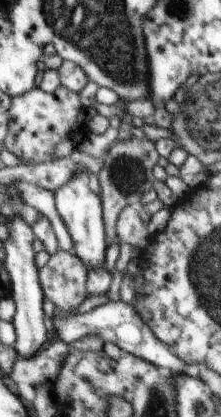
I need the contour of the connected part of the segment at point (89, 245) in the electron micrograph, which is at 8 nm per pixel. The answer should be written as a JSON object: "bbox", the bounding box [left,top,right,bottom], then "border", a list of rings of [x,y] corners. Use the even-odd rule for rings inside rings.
{"bbox":[55,169,109,269],"border":[[[82,169],[74,173],[74,177],[70,175],[70,181],[55,192],[57,211],[68,225],[70,236],[74,241],[74,254],[79,256],[85,265],[94,269],[100,269],[106,265],[106,253],[109,246],[103,217],[102,193],[99,175],[82,171]]]}

